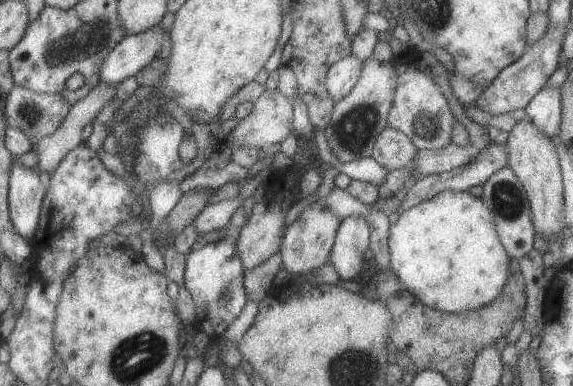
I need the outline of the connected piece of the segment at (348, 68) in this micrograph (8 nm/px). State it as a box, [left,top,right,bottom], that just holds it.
[326,54,364,101]

